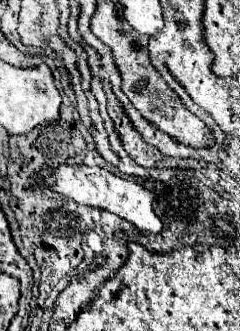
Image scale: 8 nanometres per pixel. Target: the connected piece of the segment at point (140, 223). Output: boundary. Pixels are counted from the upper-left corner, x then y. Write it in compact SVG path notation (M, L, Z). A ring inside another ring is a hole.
M61 165L59 169L53 171L53 177L55 177L55 185L51 189L55 193L59 193L59 195L63 195L63 197L67 197L79 205L89 205L89 207L111 211L141 231L161 233L163 225L153 211L153 199L155 197L151 191L143 189L139 183L117 177L107 169L87 167L87 165Z

